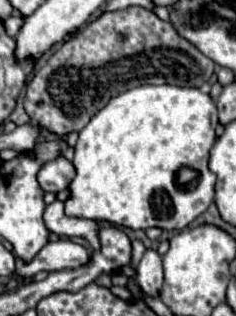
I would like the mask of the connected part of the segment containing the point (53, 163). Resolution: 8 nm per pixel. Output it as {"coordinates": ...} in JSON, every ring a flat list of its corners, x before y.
{"coordinates":[[59,156,43,164,43,168,37,174,37,180,45,192,59,192,59,190,67,190,73,176,75,176,73,164,67,158]]}

